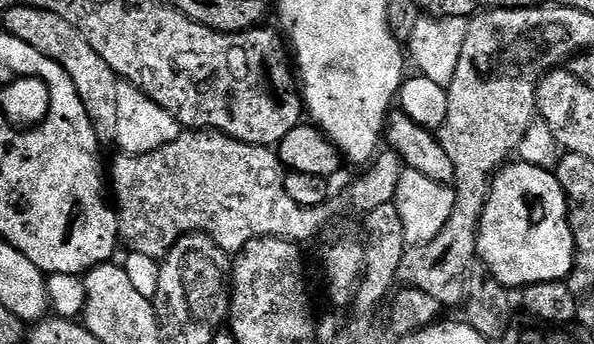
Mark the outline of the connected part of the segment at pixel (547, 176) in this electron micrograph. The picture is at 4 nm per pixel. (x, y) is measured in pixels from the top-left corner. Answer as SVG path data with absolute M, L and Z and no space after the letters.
M519 161L509 162L501 167L492 181L490 197L478 218L480 232L476 254L488 274L496 278L503 287L523 289L546 281L558 283L567 280L576 266L576 246L568 224L568 199L555 174L547 167L535 167Z

